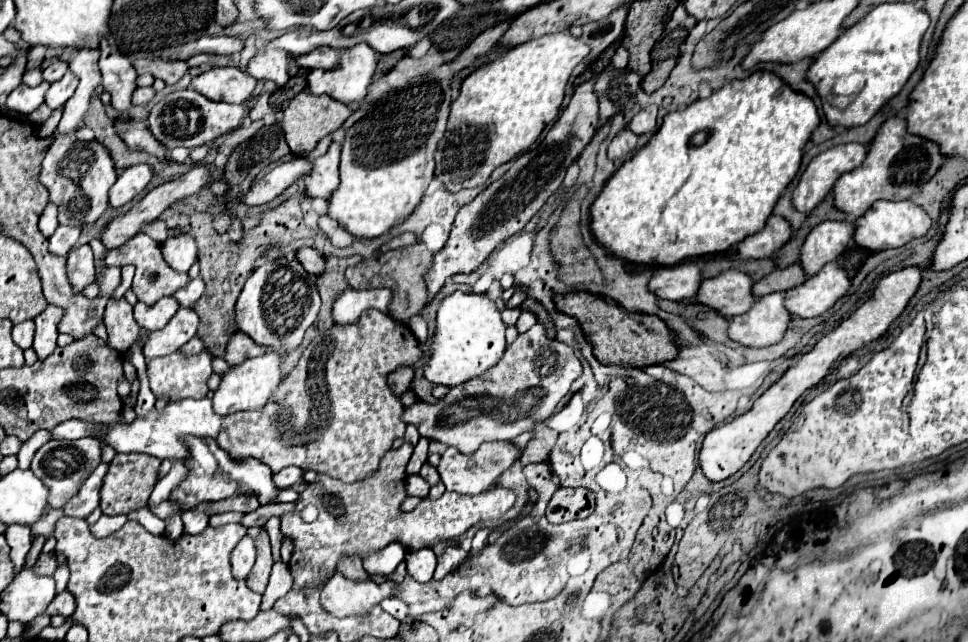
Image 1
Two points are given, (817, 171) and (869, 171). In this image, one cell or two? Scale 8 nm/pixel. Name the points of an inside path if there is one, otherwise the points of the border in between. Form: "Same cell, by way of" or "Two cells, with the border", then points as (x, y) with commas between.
Two cells, with the border (832, 192), (840, 176), (862, 166), (868, 155), (867, 147)

